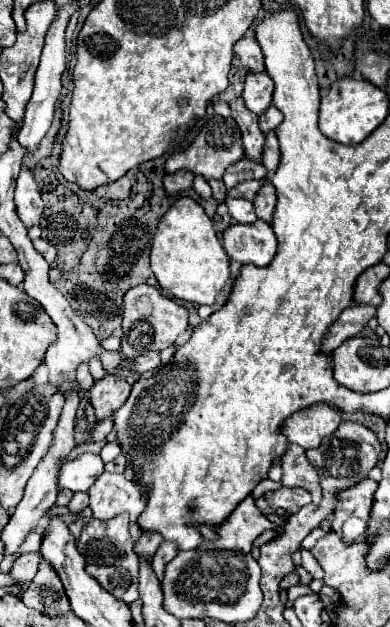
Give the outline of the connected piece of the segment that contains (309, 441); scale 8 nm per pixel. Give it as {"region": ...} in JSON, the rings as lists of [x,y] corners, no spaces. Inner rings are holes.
{"region":[[[316,404],[284,422],[284,434],[288,442],[300,444],[304,450],[318,448],[322,438],[330,436],[340,426],[340,412],[332,406]]]}

